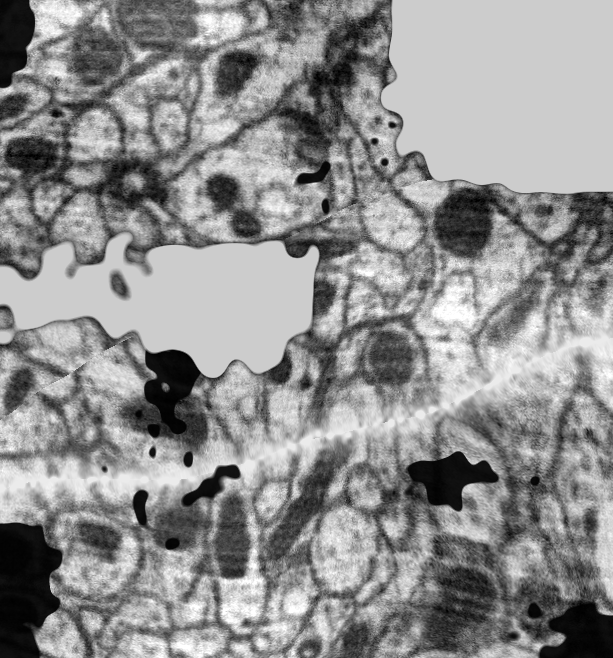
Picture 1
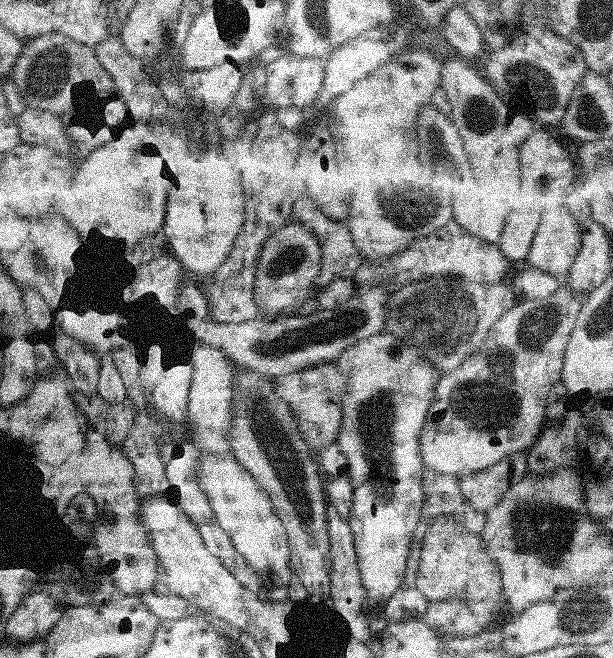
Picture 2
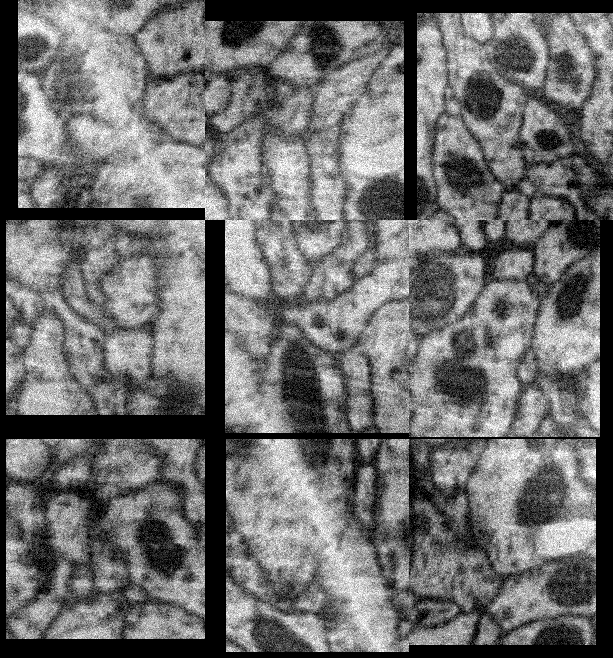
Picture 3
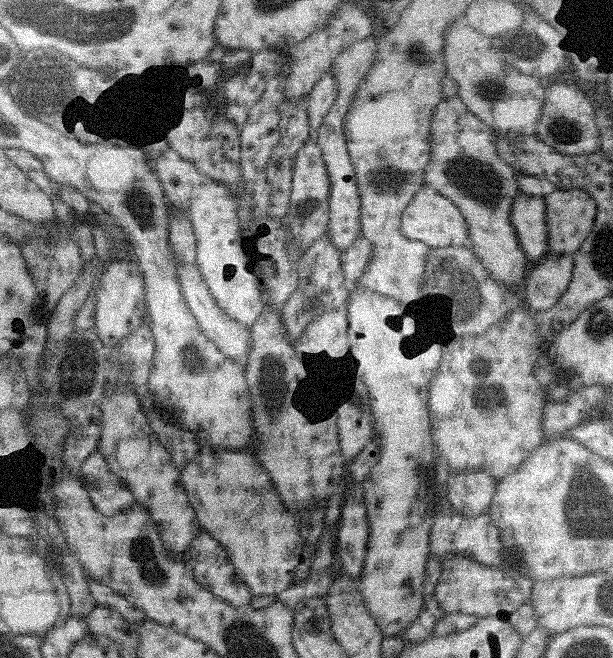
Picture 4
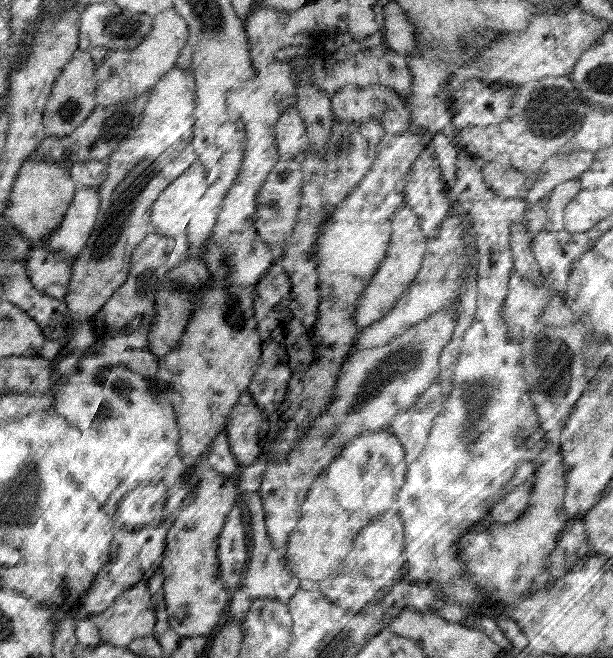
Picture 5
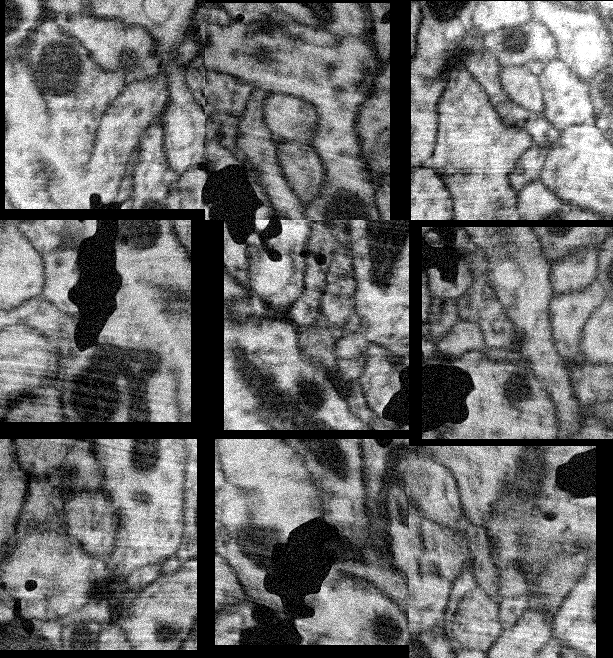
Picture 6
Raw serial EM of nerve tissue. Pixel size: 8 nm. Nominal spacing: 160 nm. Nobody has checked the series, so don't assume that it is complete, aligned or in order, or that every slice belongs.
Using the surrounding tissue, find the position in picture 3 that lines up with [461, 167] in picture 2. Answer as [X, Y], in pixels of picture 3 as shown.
[465, 156]

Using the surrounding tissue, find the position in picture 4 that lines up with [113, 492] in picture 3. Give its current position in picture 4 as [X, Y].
[108, 512]

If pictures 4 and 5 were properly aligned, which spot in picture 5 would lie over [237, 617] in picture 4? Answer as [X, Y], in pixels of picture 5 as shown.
[354, 608]

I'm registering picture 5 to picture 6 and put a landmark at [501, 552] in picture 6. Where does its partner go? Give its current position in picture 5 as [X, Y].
[91, 559]

